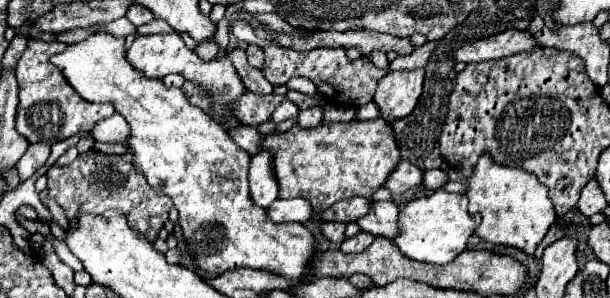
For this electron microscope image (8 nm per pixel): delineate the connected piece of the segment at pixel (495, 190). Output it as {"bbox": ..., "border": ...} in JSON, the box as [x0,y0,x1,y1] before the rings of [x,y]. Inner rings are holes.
{"bbox":[449,156,555,256],"border":[[[481,156],[471,178],[461,176],[461,172],[457,170],[449,170],[449,178],[469,184],[469,212],[477,212],[481,216],[475,236],[485,242],[519,248],[525,254],[533,256],[549,226],[555,222],[555,212],[547,196],[547,188],[529,172],[521,172],[517,168],[503,168],[499,164],[493,164],[489,156]]]}

